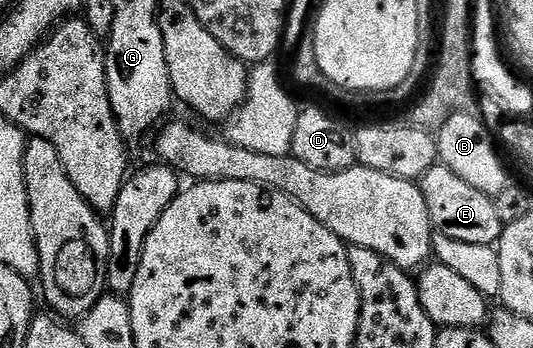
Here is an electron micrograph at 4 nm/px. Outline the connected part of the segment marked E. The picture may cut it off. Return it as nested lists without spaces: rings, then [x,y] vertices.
[[[441,164],[434,165],[427,174],[420,179],[420,187],[424,201],[428,206],[428,216],[431,218],[433,229],[444,236],[452,236],[452,240],[464,240],[464,244],[484,244],[494,246],[498,237],[502,235],[503,222],[497,216],[495,199],[484,192],[476,192],[472,184],[464,184],[456,172],[452,172]]]

